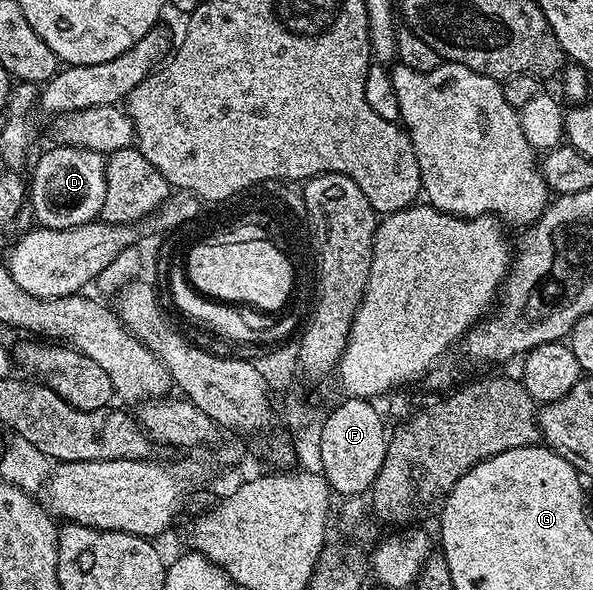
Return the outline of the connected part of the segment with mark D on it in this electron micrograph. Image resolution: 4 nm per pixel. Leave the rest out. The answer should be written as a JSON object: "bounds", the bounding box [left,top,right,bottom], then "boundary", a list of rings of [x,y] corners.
{"bounds":[30,145,106,229],"boundary":[[[52,145],[52,148],[36,163],[30,175],[30,211],[36,214],[36,223],[41,227],[67,229],[93,222],[102,209],[102,201],[106,201],[106,159],[97,151],[85,147],[66,147]]]}

